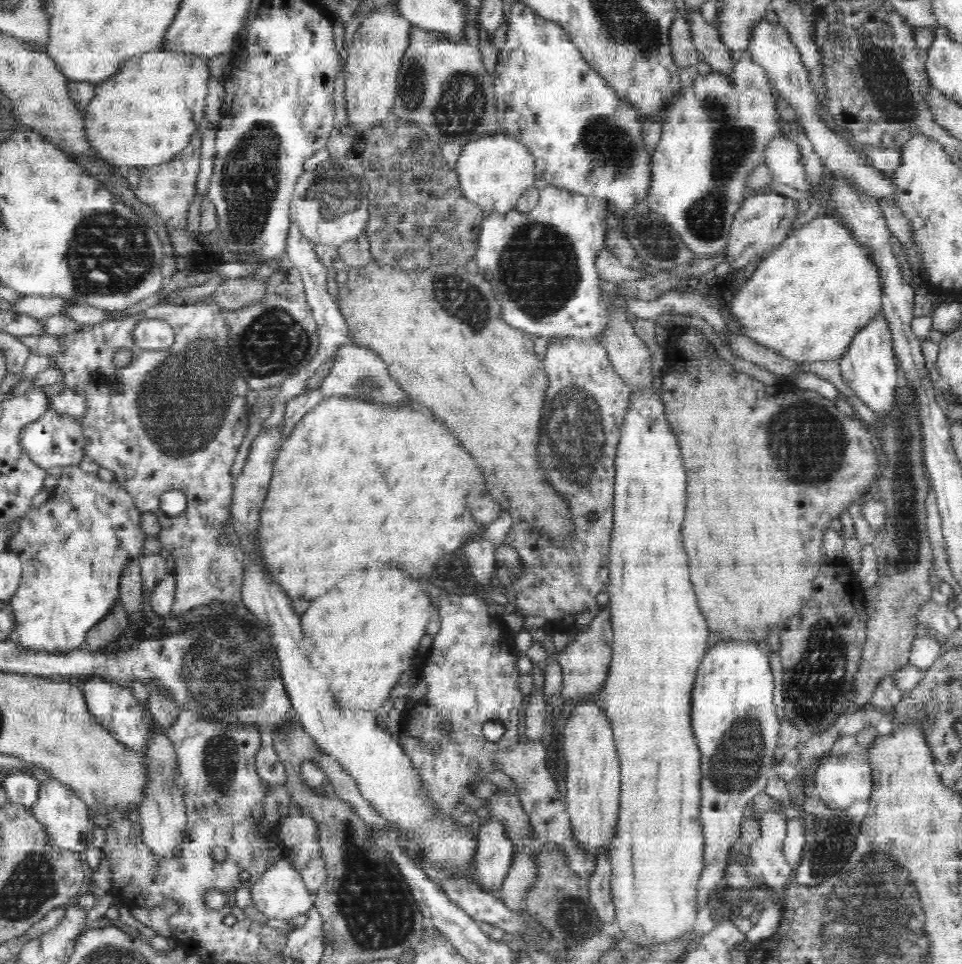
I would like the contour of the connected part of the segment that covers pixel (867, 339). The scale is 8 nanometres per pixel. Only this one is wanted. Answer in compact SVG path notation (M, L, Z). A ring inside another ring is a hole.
M883 314L874 315L850 342L847 352L838 360L842 379L858 400L866 403L873 415L889 415L897 402L898 372L894 364L891 330Z

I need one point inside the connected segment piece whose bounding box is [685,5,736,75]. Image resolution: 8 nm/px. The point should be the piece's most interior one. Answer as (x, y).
(705, 38)

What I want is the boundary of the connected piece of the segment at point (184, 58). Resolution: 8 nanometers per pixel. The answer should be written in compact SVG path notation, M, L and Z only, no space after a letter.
M165 46L158 50L144 52L136 56L126 59L117 70L116 74L109 76L108 79L97 83L95 86L95 95L90 100L85 111L85 133L89 137L89 144L93 145L93 151L98 156L105 157L110 164L115 166L154 166L162 163L170 162L179 152L182 152L186 145L190 142L193 134L197 131L198 124L204 116L204 102L206 102L207 84L208 84L208 66L206 66L206 58L200 56L196 52L170 52Z

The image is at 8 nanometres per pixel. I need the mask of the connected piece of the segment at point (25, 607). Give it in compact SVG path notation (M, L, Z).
M70 465L63 467L49 500L40 508L28 510L20 519L9 546L23 564L21 583L8 600L15 618L9 640L24 650L64 654L83 647L87 632L118 602L122 569L130 560L143 558L140 511L134 508L134 498L117 481L102 481L97 474L82 471L79 465Z

